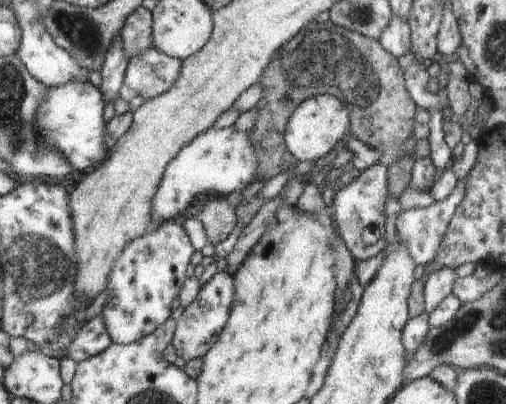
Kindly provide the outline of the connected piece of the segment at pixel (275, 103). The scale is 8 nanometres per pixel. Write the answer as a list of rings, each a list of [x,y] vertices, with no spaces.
[[[310,21],[298,31],[285,45],[273,54],[259,78],[263,95],[255,106],[258,110],[257,123],[248,132],[256,155],[257,167],[255,181],[268,182],[273,176],[286,172],[295,164],[295,158],[285,145],[284,133],[290,115],[307,98],[329,94],[334,95],[349,110],[352,136],[382,154],[400,150],[405,140],[412,136],[416,126],[415,102],[407,94],[403,78],[404,70],[398,65],[397,58],[390,54],[376,39],[336,26],[332,21],[325,23]]]

